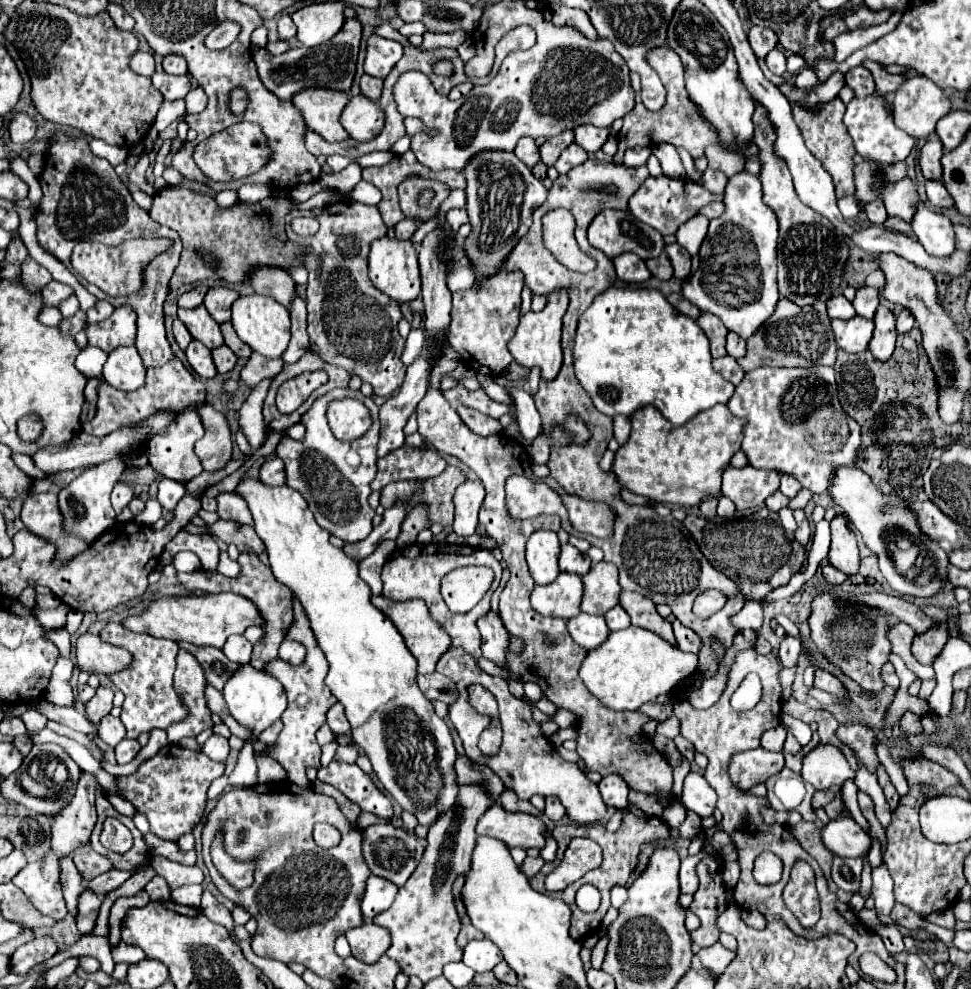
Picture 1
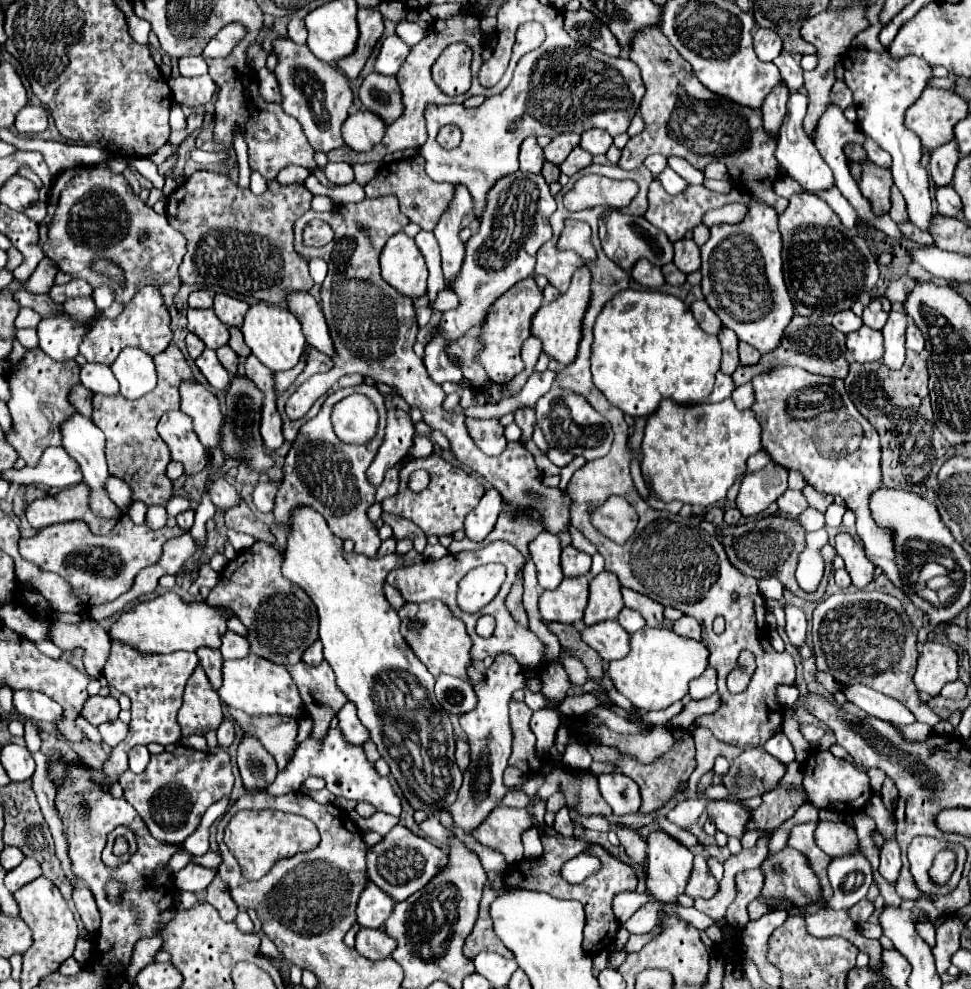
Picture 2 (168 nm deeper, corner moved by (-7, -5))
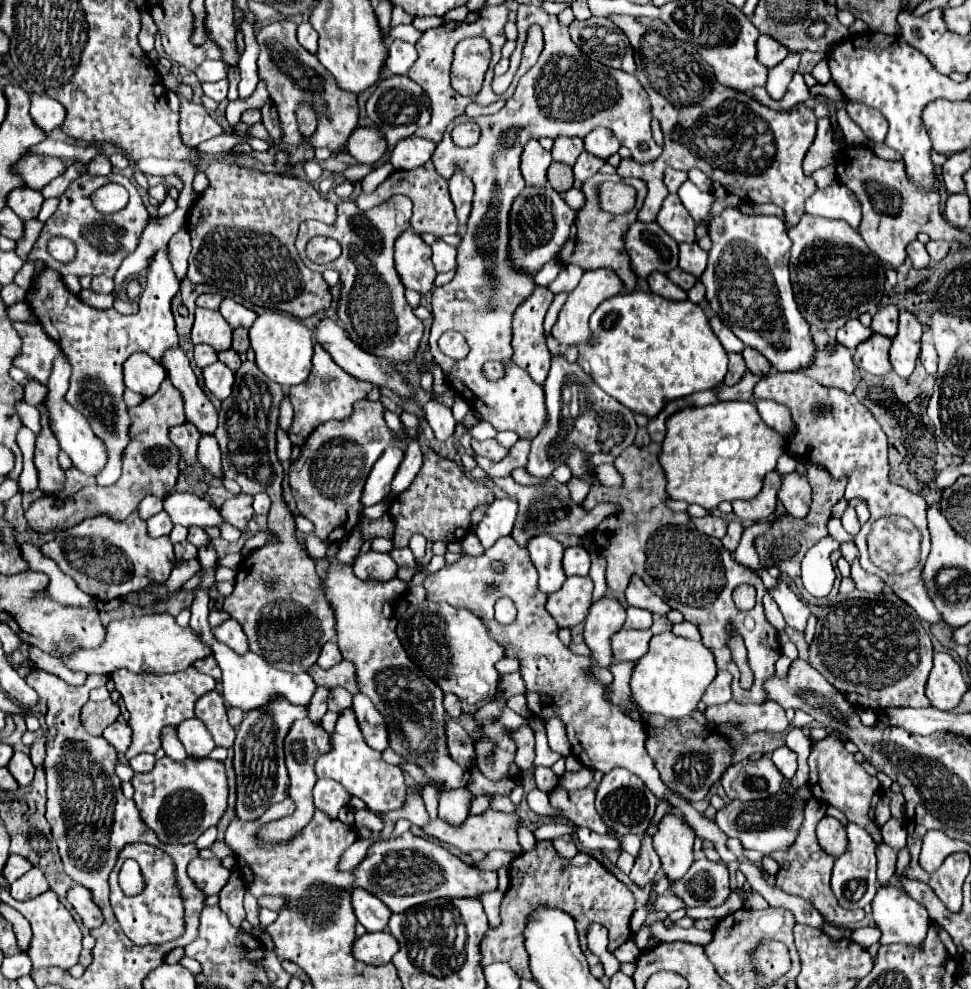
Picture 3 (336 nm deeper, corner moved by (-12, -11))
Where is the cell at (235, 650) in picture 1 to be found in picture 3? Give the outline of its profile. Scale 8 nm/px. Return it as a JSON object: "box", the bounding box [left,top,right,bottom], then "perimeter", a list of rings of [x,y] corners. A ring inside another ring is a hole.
{"box":[213,619,249,653],"perimeter":[[[227,619],[221,625],[217,625],[213,629],[213,633],[215,633],[215,637],[219,637],[219,641],[223,641],[231,649],[235,649],[235,653],[247,653],[249,651],[249,643],[247,643],[247,637],[245,637],[239,621]]]}

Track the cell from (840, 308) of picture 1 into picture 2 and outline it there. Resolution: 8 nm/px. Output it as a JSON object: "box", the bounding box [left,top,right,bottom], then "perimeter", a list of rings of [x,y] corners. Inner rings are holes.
{"box":[832,309,862,333],"perimeter":[[[846,309],[846,311],[838,311],[838,313],[834,313],[832,325],[834,325],[838,331],[850,333],[850,331],[856,331],[858,327],[862,327],[862,319],[860,319],[858,315],[854,315],[850,309]]]}

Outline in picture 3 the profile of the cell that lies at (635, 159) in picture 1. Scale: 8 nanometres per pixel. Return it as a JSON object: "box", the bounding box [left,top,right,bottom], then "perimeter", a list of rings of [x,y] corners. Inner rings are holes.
{"box":[665,169,687,193],"perimeter":[[[667,169],[665,173],[665,185],[669,189],[669,193],[677,193],[679,187],[687,181],[687,173],[685,171],[677,171],[677,169]]]}

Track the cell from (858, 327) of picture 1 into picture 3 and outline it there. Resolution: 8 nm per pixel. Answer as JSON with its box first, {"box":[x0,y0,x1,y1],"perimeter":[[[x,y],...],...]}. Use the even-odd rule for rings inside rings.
{"box":[853,335,891,375],"perimeter":[[[871,335],[855,349],[853,361],[857,363],[859,369],[871,375],[887,375],[891,371],[889,347],[891,347],[891,339],[883,335]]]}

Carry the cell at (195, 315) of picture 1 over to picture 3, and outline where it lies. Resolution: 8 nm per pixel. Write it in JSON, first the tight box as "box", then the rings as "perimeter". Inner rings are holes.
{"box":[193,309,231,353],"perimeter":[[[195,309],[195,323],[193,323],[193,343],[207,343],[217,353],[231,347],[231,327],[221,317],[219,311],[211,309]]]}

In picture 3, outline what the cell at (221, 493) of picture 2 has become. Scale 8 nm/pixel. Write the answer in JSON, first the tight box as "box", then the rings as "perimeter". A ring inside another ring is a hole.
{"box":[197,435,223,479],"perimeter":[[[201,435],[199,447],[197,447],[197,459],[215,479],[223,479],[223,475],[221,475],[221,451],[219,451],[219,443],[217,443],[215,435]]]}

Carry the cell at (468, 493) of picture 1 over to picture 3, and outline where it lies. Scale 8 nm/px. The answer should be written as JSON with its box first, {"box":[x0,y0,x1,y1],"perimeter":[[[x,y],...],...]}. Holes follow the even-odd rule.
{"box":[477,499,517,549],"perimeter":[[[495,499],[485,511],[483,521],[477,527],[477,537],[483,547],[489,549],[499,537],[511,535],[517,517],[517,503],[513,499]]]}

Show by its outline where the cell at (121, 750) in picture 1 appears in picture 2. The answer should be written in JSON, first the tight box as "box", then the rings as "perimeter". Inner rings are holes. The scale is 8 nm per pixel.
{"box":[128,745,150,773],"perimeter":[[[138,745],[128,753],[128,757],[130,757],[130,771],[132,773],[142,773],[146,769],[146,765],[148,765],[150,753],[148,753],[148,749],[144,745]]]}

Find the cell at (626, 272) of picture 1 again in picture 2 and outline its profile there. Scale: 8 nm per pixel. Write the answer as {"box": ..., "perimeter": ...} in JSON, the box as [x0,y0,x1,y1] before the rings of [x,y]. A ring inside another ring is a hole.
{"box":[630,259,664,289],"perimeter":[[[640,259],[640,261],[632,267],[630,275],[632,275],[632,279],[634,279],[638,285],[642,285],[642,287],[646,287],[646,289],[658,289],[658,287],[664,283],[664,277],[662,277],[660,267],[652,265],[648,259]]]}

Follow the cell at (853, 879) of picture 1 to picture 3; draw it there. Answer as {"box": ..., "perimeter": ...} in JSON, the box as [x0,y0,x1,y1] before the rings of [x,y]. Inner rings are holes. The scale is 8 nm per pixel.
{"box":[831,825,877,909],"perimeter":[[[847,825],[847,837],[849,837],[849,847],[847,851],[835,861],[833,875],[831,875],[831,889],[845,909],[863,909],[869,905],[875,897],[877,889],[877,877],[875,877],[875,841],[871,841],[871,835],[867,835],[865,829],[859,825]]]}

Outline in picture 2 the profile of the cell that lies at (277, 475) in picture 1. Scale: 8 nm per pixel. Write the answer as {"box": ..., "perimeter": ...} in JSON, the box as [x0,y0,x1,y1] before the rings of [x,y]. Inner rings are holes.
{"box":[252,481,280,513],"perimeter":[[[268,481],[268,483],[258,483],[252,491],[252,501],[262,513],[270,513],[274,507],[274,495],[278,491],[280,483],[278,481]]]}

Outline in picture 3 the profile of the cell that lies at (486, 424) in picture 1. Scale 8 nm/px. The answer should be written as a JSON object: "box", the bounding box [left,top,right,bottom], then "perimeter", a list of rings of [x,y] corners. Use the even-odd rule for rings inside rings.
{"box":[471,439,507,461],"perimeter":[[[487,439],[487,441],[471,441],[471,447],[475,451],[475,455],[487,457],[491,461],[501,461],[507,455],[507,449],[501,447],[495,439]]]}

